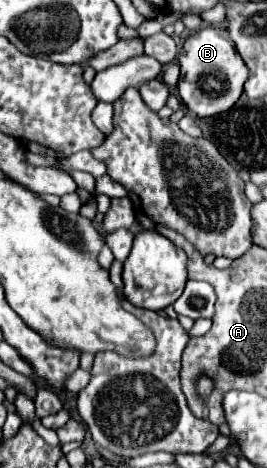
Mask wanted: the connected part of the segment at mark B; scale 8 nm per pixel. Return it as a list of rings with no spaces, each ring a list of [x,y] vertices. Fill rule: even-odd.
[[[206,27],[192,33],[182,45],[178,63],[180,63],[180,81],[178,81],[180,97],[184,105],[198,117],[212,117],[228,111],[242,95],[242,85],[250,77],[250,71],[246,63],[242,63],[242,57],[238,55],[226,27]]]

